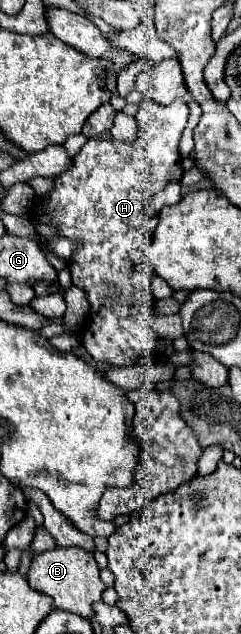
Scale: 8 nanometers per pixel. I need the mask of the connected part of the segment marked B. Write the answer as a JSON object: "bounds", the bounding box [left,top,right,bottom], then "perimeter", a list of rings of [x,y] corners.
{"bounds":[27,546,105,618],"perimeter":[[[71,546],[71,548],[53,548],[47,552],[39,552],[33,556],[31,570],[27,574],[29,586],[49,594],[53,598],[53,606],[59,610],[67,610],[73,614],[79,614],[83,618],[91,618],[93,602],[101,600],[101,594],[105,590],[105,584],[99,578],[99,566],[91,552]]]}

